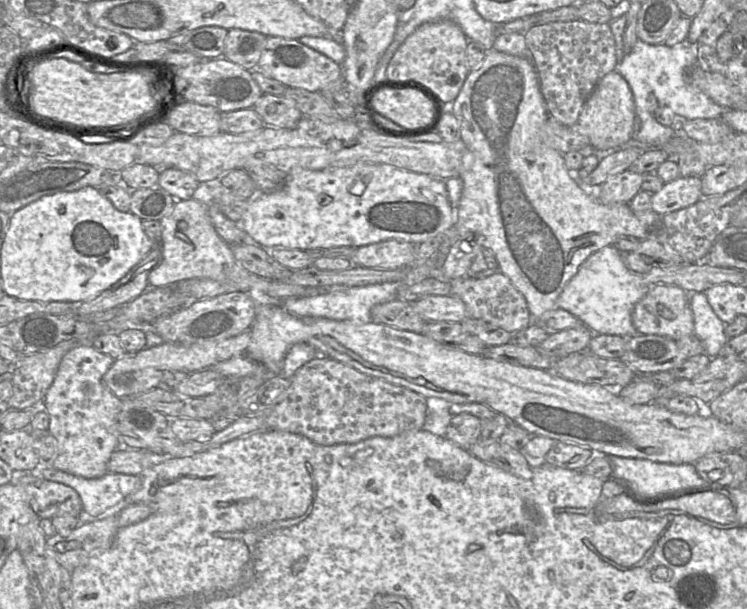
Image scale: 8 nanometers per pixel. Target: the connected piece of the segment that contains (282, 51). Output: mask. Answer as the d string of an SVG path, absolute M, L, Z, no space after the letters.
M283 37L267 38L266 46L256 69L279 81L285 87L300 88L310 92L320 92L322 89L343 80L342 65L307 47L298 39Z

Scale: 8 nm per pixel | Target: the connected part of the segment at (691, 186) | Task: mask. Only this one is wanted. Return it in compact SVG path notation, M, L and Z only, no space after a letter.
M679 176L664 183L659 191L651 195L651 210L661 217L669 212L688 207L702 197L701 177Z

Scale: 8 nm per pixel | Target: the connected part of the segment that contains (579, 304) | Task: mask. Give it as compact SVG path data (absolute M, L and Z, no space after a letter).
M614 245L605 246L580 265L559 295L556 307L570 312L593 334L630 337L636 334L631 319L633 308L651 286L628 269L623 254Z

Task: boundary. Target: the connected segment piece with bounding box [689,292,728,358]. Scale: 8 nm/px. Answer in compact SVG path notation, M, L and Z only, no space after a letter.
M704 292L689 295L689 305L693 312L694 335L700 340L704 353L713 358L717 356L728 340L725 325L714 313Z

